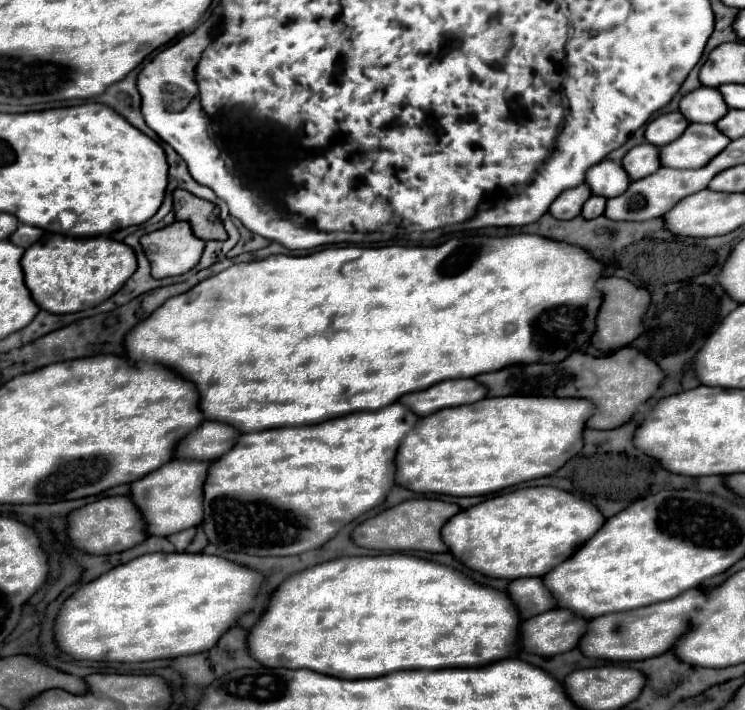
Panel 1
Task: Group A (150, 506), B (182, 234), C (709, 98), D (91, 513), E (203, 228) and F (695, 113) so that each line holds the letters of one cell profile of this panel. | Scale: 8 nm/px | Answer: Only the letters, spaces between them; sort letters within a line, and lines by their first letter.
A
B
C F
D
E

